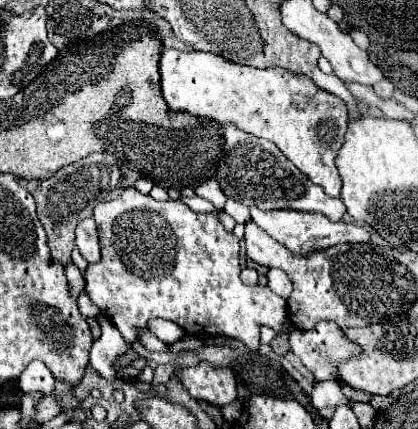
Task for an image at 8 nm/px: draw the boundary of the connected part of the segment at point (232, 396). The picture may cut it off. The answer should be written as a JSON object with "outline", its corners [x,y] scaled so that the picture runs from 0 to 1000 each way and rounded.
{"outline":[[[481,844],[457,858],[423,858],[419,876],[462,928],[490,932],[519,951],[567,932],[562,872],[548,858],[519,858],[500,844]]]}

